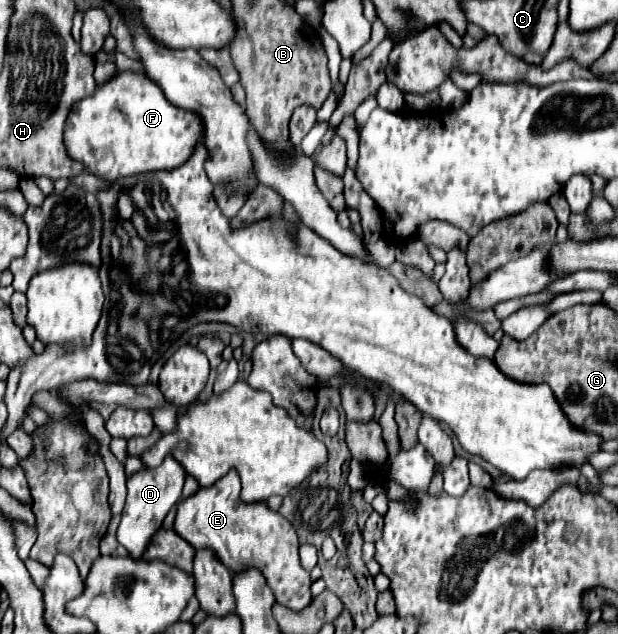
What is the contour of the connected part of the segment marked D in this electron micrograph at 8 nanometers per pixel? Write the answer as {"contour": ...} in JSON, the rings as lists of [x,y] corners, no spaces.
{"contour":[[[167,457],[155,469],[141,469],[127,477],[127,501],[123,509],[123,519],[117,529],[119,543],[129,551],[133,559],[139,559],[145,551],[151,535],[161,527],[169,509],[181,499],[181,491],[185,485],[185,469],[173,457]]]}

